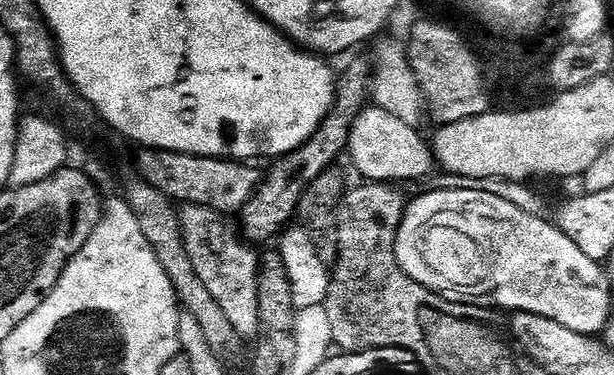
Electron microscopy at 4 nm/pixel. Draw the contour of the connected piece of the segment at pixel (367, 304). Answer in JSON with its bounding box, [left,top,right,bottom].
[324,182,442,354]

